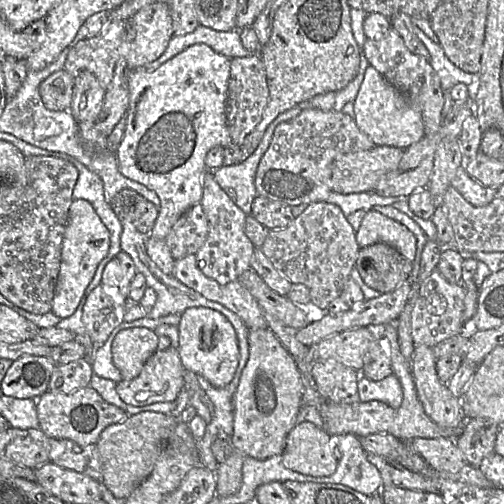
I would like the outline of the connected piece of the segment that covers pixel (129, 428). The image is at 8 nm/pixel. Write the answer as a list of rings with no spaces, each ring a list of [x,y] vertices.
[[[145,411],[128,415],[120,423],[106,427],[96,446],[102,464],[101,484],[117,498],[126,499],[152,472],[162,445],[175,431],[180,417],[161,412]]]

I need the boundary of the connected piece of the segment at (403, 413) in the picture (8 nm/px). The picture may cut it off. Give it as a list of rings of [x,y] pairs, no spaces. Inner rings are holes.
[[[395,323],[386,324],[379,329],[379,334],[388,341],[388,352],[391,359],[393,373],[398,377],[403,389],[403,401],[400,407],[392,408],[381,401],[357,402],[352,404],[336,403],[329,400],[321,402],[318,411],[323,420],[323,429],[331,436],[339,434],[354,434],[358,437],[373,433],[390,433],[400,440],[411,441],[415,438],[448,437],[456,439],[462,434],[463,426],[448,428],[438,426],[425,413],[420,402],[415,379],[411,370],[411,364],[401,352],[398,331]]]

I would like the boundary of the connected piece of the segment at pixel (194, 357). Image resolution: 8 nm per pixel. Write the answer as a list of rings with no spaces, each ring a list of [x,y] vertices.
[[[191,307],[180,315],[177,350],[185,370],[223,388],[233,379],[239,364],[237,335],[231,322],[220,312],[206,307]]]

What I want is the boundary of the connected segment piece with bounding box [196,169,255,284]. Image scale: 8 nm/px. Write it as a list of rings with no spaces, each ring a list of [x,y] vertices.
[[[206,170],[202,178],[201,205],[208,221],[208,234],[196,253],[200,270],[220,284],[235,281],[250,266],[255,246],[244,232],[247,215],[230,199],[214,179],[212,170]]]

